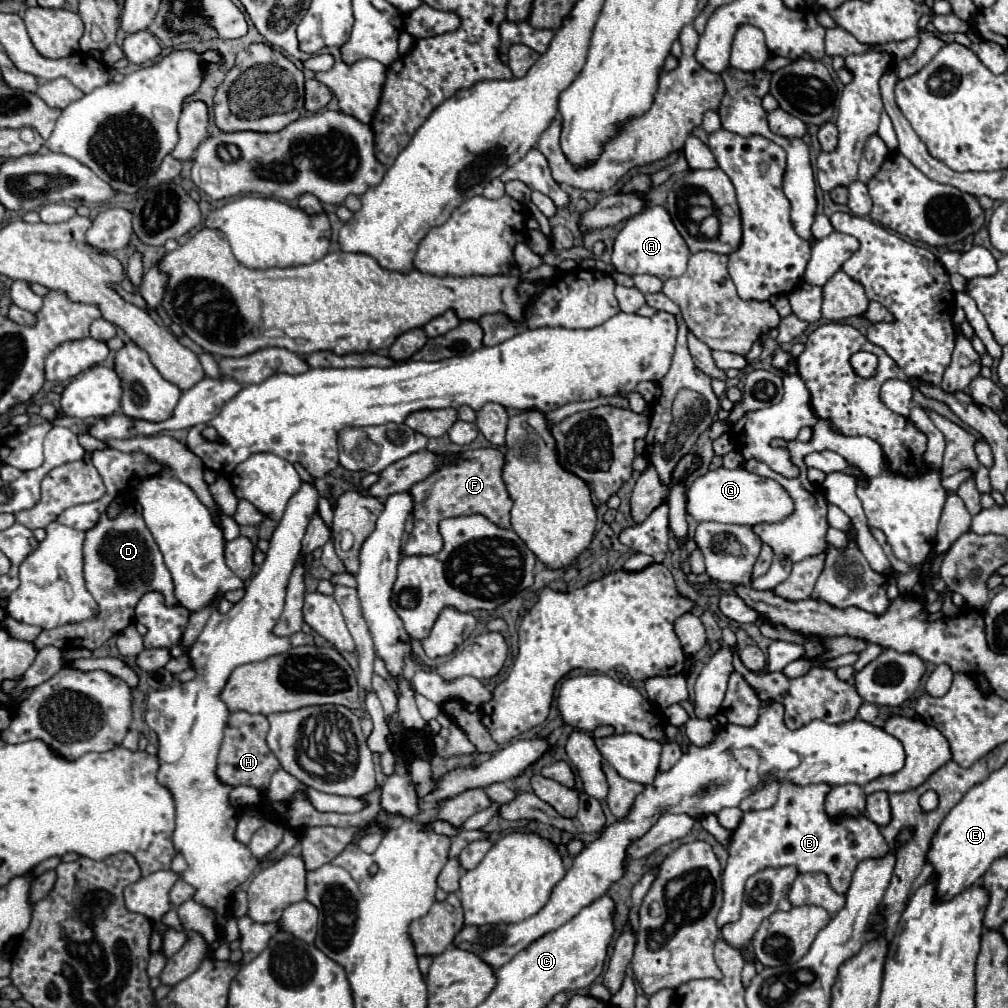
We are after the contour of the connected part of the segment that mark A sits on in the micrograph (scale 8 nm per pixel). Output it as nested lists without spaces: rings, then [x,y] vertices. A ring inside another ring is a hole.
[[[652,206],[626,220],[624,228],[618,232],[614,242],[612,266],[628,276],[652,274],[658,276],[660,280],[668,280],[686,272],[688,258],[690,250],[686,248],[682,236],[678,236],[678,230],[674,228],[668,212],[662,206]]]

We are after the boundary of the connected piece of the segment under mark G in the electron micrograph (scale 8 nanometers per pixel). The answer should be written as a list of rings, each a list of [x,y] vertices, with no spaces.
[[[718,468],[710,470],[708,474],[696,478],[696,482],[688,490],[688,502],[686,502],[686,512],[698,520],[714,520],[714,522],[724,522],[724,524],[774,524],[782,522],[794,512],[794,502],[790,494],[776,482],[758,474],[752,474],[744,468]]]

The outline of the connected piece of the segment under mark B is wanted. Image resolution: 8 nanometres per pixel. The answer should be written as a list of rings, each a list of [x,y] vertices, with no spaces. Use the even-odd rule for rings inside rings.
[[[790,782],[780,784],[778,802],[760,812],[746,812],[744,820],[732,832],[728,846],[728,864],[724,868],[724,902],[718,914],[718,926],[738,920],[746,880],[764,868],[796,866],[802,874],[822,872],[828,876],[830,886],[838,894],[846,894],[856,866],[868,858],[884,858],[890,848],[882,838],[878,826],[866,816],[830,818],[824,810],[824,800],[830,792],[828,784],[796,786]]]

